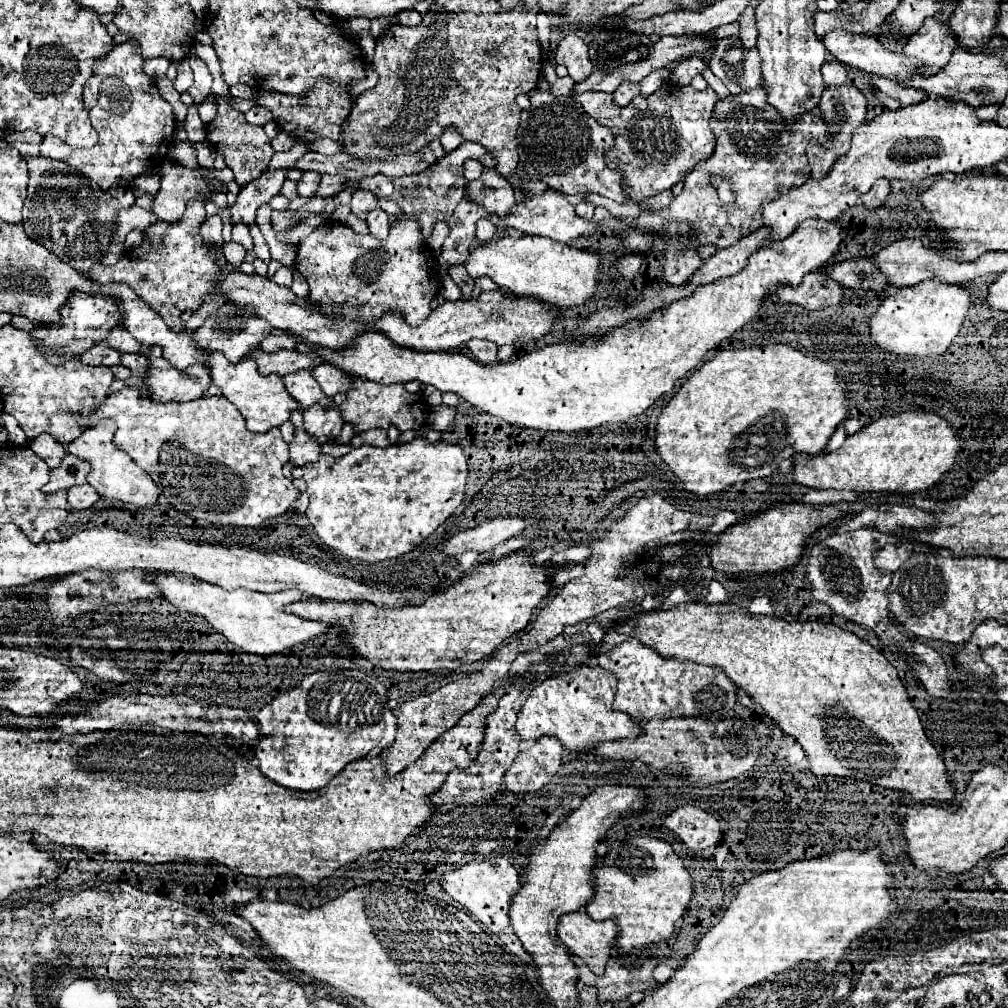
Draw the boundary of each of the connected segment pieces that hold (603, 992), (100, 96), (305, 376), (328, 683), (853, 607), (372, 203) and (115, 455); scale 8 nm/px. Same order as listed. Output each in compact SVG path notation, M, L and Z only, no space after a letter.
M648 956L642 966L622 966L616 960L610 960L604 976L596 976L584 966L584 984L598 988L600 1002L624 1000L636 990L652 990L658 986L652 972L656 968L656 958Z
M136 40L114 44L108 56L96 60L94 74L84 86L84 108L90 114L92 126L100 132L98 144L82 152L80 148L66 146L56 136L44 136L40 154L68 162L74 170L104 190L128 186L136 176L156 172L172 144L176 120L172 106L158 94L156 84L142 72L142 64L144 60Z
M308 370L286 374L282 376L282 380L288 394L292 394L292 398L302 404L302 408L308 408L316 402L322 406L330 404L330 398L326 398L324 392L320 392L320 386L316 386L316 380L312 380L312 374Z
M318 672L306 676L300 686L282 692L276 700L266 704L258 716L260 742L256 750L260 772L272 782L292 790L318 790L330 782L346 764L364 758L370 750L382 750L394 744L396 716L388 708L386 688L380 682L354 680L348 674Z
M864 526L852 532L838 534L838 550L830 548L826 542L816 544L812 552L812 564L808 566L810 594L818 602L826 602L834 612L840 612L846 620L872 628L880 636L880 640L888 644L894 652L896 652L896 648L892 646L894 642L902 642L902 650L898 650L898 654L912 652L910 638L904 636L894 622L890 622L886 610L888 606L886 588L892 576L874 566L874 554L880 550L876 541L879 541L878 535L882 534L876 528Z
M354 190L352 192L352 202L350 208L356 216L360 216L362 220L366 220L366 214L370 210L380 208L380 198L376 194L372 194L370 190Z
M100 420L96 426L88 428L86 432L82 432L80 438L72 440L66 450L78 458L84 458L90 462L92 470L88 474L88 484L92 484L100 496L106 498L114 498L114 500L122 500L122 502L130 502L138 508L146 508L146 506L154 506L160 498L160 492L156 488L156 484L152 484L148 472L144 472L136 462L132 462L132 458L118 448L112 442L112 436L116 432L116 422L114 420Z

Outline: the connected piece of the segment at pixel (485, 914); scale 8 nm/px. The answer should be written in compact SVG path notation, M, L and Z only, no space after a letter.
M498 856L496 860L484 860L484 862L474 860L474 862L462 864L456 870L442 874L440 884L442 884L444 892L448 896L452 896L476 922L484 924L490 932L494 932L498 936L504 950L520 956L528 964L528 952L522 948L518 936L514 934L514 930L510 926L510 918L508 918L510 898L516 892L516 888L520 886L520 880L518 880L516 868L510 864L510 860L506 856Z

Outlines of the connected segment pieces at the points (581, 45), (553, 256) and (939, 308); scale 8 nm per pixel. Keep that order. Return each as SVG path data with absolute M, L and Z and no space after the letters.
M568 34L558 42L554 60L556 60L556 64L562 64L568 68L574 82L582 82L584 78L588 78L592 74L588 46L576 34Z
M524 236L518 240L500 238L496 242L474 244L464 266L472 278L488 276L500 288L516 296L536 296L542 302L568 308L586 302L596 292L600 276L596 254L540 236Z
M938 278L928 282L920 282L916 286L898 288L892 296L886 296L878 312L870 320L870 330L880 348L890 350L894 354L940 354L940 350L948 348L948 338L956 338L958 330L970 308L970 290L960 284L946 284Z

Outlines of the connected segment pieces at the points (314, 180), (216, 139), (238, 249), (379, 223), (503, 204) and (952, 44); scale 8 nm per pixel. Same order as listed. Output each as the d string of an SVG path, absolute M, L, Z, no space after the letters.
M308 172L304 175L304 178L298 182L298 194L300 194L300 196L314 196L320 178L322 178L322 174L318 174L318 172Z
M220 96L218 98L218 114L216 118L206 126L206 140L224 154L226 166L232 168L234 172L234 180L238 182L238 186L246 186L248 182L260 178L260 174L268 168L270 158L274 156L274 150L270 146L270 138L266 136L266 132L262 130L262 126L254 126L248 124L244 120L244 114L234 110L226 100Z
M226 242L226 244L222 246L222 250L224 250L226 262L230 262L230 264L236 266L236 268L240 268L240 264L244 262L244 256L246 256L244 246L242 246L242 244L236 244L236 242Z
M376 210L376 212L370 212L368 214L368 220L366 220L368 228L370 228L370 234L384 240L390 232L390 220L388 220L388 214L382 212L382 210Z
M484 168L480 180L466 186L466 196L466 200L486 208L498 220L504 220L516 204L516 188L506 178L496 174L494 168Z
M928 18L924 20L922 28L908 40L902 52L908 58L920 60L926 66L924 72L938 72L944 64L948 64L956 46L958 40L950 24Z

